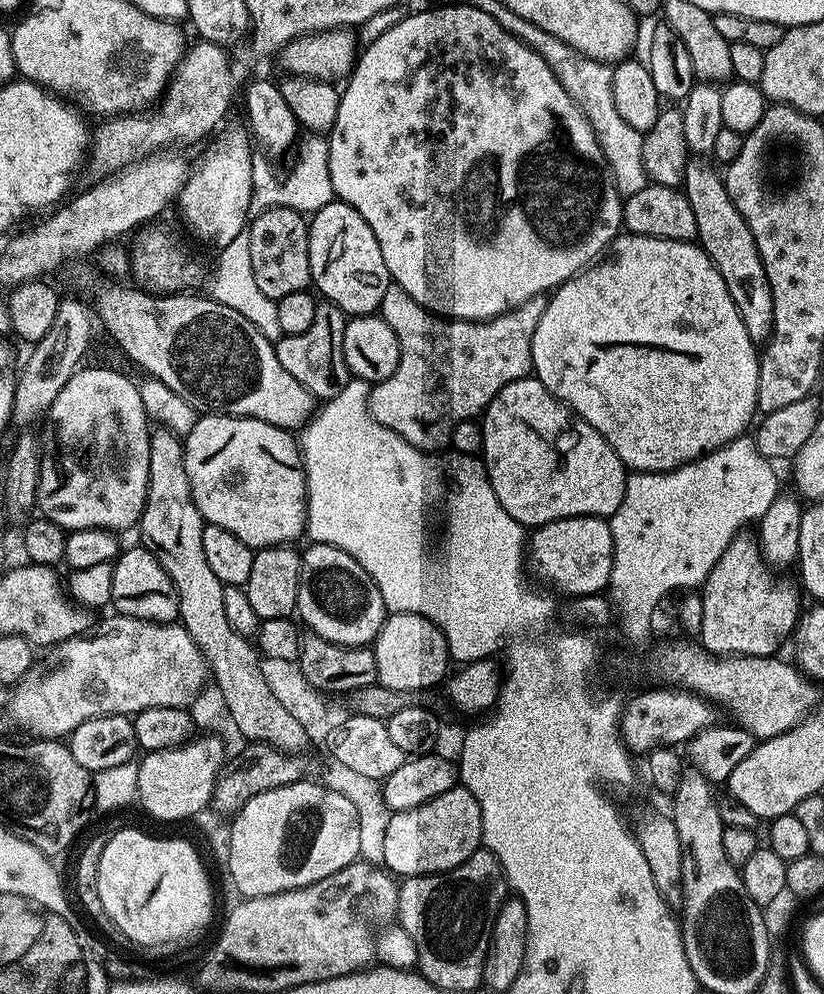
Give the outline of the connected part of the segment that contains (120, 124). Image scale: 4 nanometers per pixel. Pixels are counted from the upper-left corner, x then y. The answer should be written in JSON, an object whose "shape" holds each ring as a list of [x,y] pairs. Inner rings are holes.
{"shape":[[[198,40],[185,51],[176,65],[161,100],[151,109],[137,114],[111,117],[92,136],[94,150],[108,156],[116,168],[123,168],[163,149],[172,142],[196,142],[208,136],[224,120],[232,99],[237,99],[240,72],[232,65],[232,56],[222,44]]]}

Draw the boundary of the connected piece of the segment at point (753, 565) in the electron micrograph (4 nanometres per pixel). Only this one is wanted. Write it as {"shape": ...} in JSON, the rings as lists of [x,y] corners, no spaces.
{"shape":[[[737,538],[732,545],[718,558],[714,570],[704,580],[702,585],[702,630],[698,637],[699,643],[704,643],[705,653],[725,658],[727,656],[776,656],[779,648],[788,640],[792,631],[797,631],[801,619],[800,600],[784,584],[775,580],[764,559],[755,539]]]}

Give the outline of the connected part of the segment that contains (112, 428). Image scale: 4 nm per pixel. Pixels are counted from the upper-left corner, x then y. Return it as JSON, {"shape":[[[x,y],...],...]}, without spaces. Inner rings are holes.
{"shape":[[[81,367],[58,390],[58,398],[48,408],[46,415],[47,422],[52,423],[52,441],[47,441],[46,455],[40,461],[40,481],[36,491],[36,503],[39,511],[47,516],[49,520],[58,522],[66,530],[75,530],[78,528],[107,528],[109,530],[121,530],[126,527],[134,527],[140,523],[140,515],[144,509],[146,494],[148,493],[148,479],[150,478],[150,419],[147,411],[143,408],[142,398],[137,381],[132,381],[130,377],[123,376],[120,372],[115,372],[112,368],[87,368]]]}

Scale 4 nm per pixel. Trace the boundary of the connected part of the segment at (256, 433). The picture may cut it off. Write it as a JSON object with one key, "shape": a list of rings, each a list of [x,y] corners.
{"shape":[[[204,414],[199,417],[196,425],[182,440],[184,446],[184,461],[186,462],[186,478],[190,478],[190,490],[194,498],[194,506],[198,506],[200,517],[205,524],[222,526],[222,530],[230,530],[234,538],[246,542],[253,550],[262,548],[273,548],[279,544],[291,545],[292,540],[299,536],[303,537],[306,532],[306,521],[308,518],[308,487],[304,482],[304,465],[302,453],[297,437],[289,429],[279,428],[270,422],[255,420],[252,416],[218,416],[215,414]]]}

